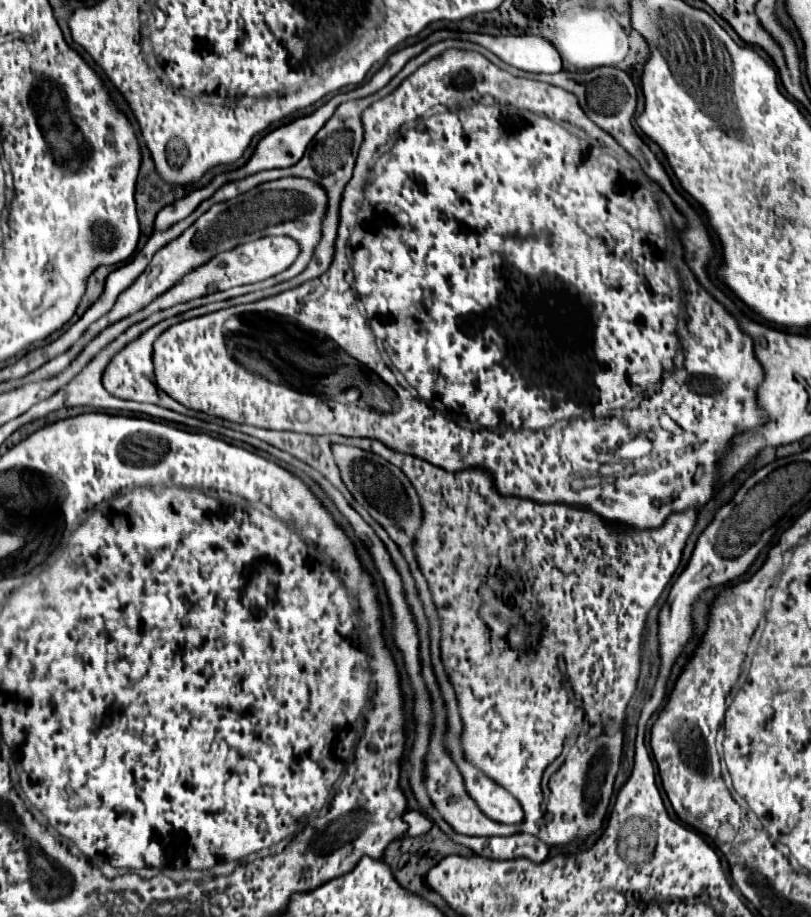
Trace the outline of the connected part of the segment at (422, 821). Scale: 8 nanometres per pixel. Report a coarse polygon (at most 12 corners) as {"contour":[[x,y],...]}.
{"contour":[[407,812],[405,836],[421,836],[433,826],[421,812]]}

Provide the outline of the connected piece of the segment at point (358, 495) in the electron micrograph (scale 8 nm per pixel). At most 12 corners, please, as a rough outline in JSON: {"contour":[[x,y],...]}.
{"contour":[[331,444],[353,498],[413,552],[419,498],[373,452]]}

